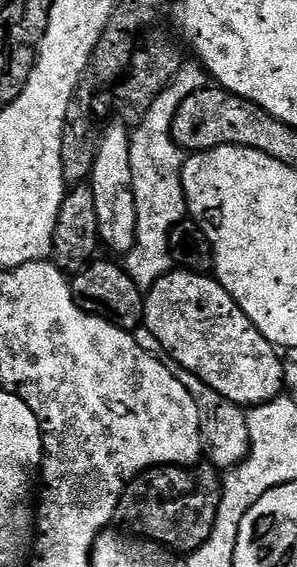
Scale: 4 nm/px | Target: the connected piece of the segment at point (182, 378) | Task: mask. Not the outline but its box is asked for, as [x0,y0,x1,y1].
[135,326,251,470]

